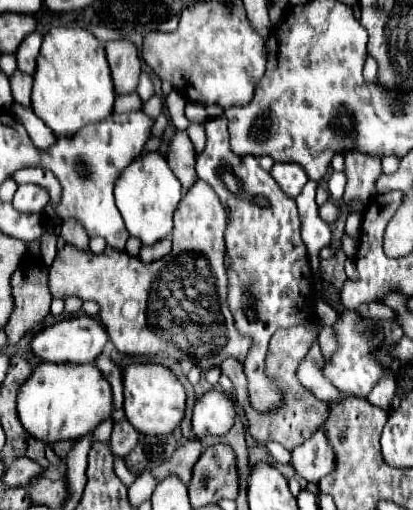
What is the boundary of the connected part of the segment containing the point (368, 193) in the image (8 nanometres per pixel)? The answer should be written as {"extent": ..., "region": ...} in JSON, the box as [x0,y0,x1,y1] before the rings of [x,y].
{"extent":[343,150,381,206],"region":[[[357,150],[345,154],[345,192],[343,204],[349,206],[353,200],[361,200],[361,204],[375,202],[377,198],[377,176],[381,176],[381,160],[365,156]]]}

